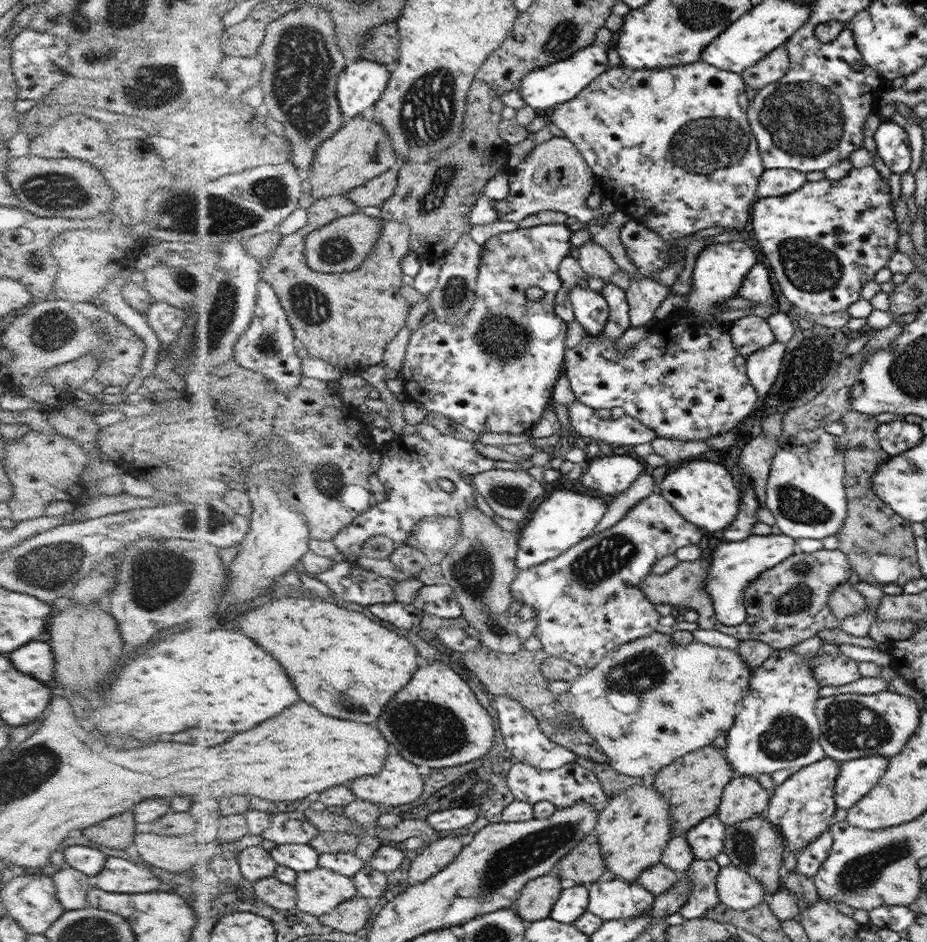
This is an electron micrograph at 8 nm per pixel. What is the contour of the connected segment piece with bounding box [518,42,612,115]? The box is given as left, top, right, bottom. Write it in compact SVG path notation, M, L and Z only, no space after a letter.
M595 42L593 45L570 55L570 58L544 65L541 69L534 69L533 72L526 73L524 80L522 80L522 86L518 90L519 95L530 108L546 115L556 106L572 101L582 89L586 89L596 78L609 69L607 50L610 48L612 45Z

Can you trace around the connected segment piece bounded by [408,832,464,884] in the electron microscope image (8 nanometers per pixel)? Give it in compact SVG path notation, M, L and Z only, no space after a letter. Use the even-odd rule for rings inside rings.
M461 832L448 833L446 838L430 844L409 866L411 884L426 882L442 870L446 870L446 866L460 854L463 846Z

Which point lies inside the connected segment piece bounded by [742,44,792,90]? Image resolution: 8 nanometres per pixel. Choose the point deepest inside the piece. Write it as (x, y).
(772, 68)

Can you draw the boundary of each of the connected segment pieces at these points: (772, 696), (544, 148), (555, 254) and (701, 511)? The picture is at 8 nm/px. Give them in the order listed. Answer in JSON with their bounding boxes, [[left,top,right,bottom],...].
[[725,649,828,776],[495,136,617,234],[403,223,572,434],[658,460,741,532]]

